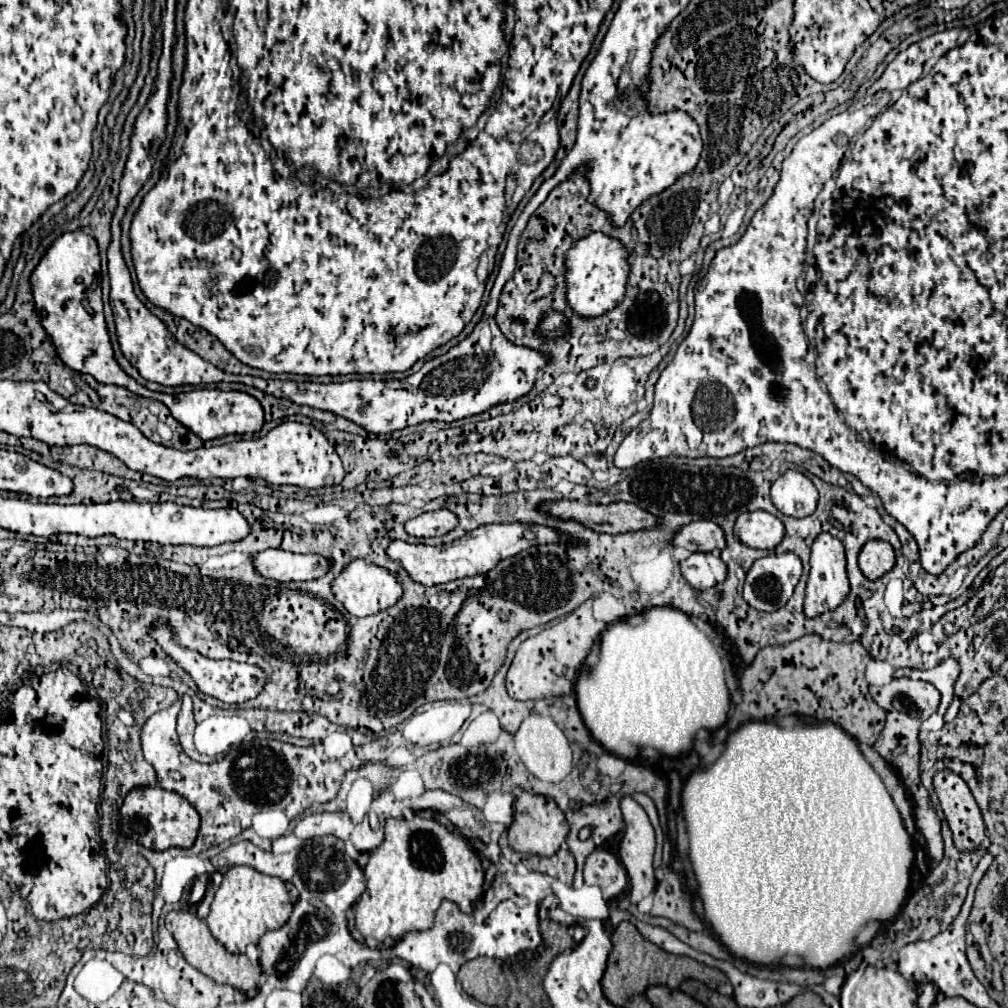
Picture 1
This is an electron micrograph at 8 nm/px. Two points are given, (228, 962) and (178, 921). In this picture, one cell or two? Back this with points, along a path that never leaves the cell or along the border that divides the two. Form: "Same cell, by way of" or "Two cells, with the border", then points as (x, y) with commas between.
Same cell, by way of (195, 947)

